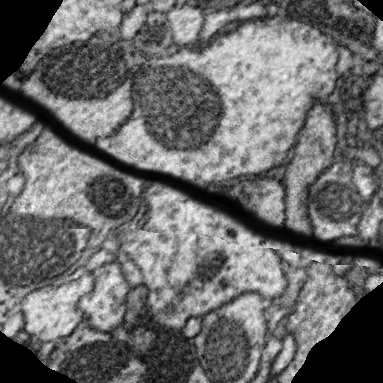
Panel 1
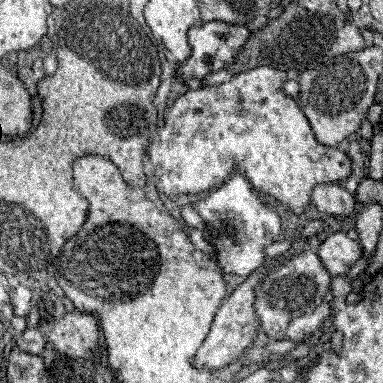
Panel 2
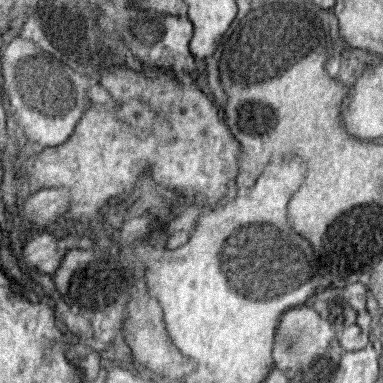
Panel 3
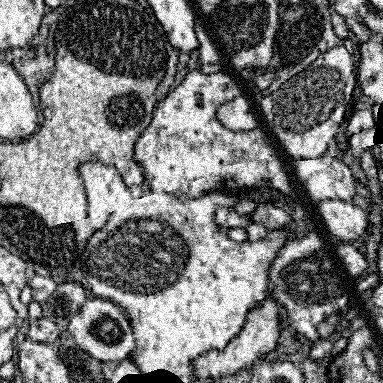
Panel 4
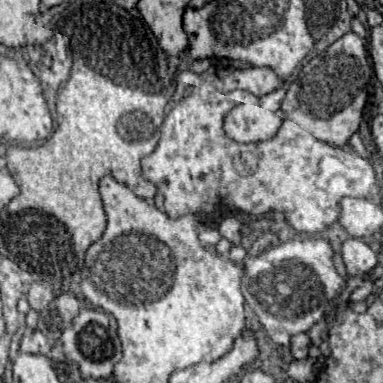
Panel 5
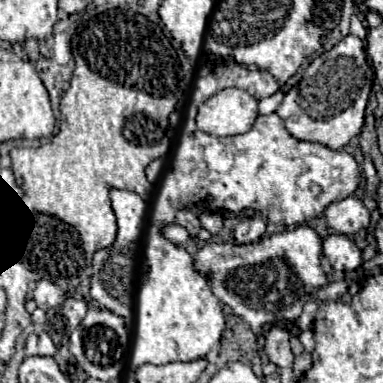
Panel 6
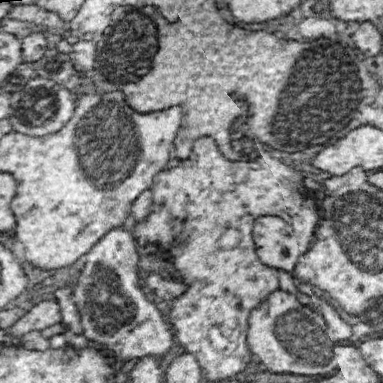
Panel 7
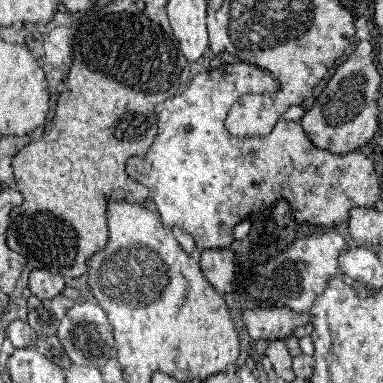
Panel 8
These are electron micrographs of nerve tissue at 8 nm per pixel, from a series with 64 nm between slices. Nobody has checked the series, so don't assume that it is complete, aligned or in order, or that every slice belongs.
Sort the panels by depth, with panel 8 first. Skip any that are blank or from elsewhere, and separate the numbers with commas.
8, 7, 6, 5, 4, 3, 2, 1

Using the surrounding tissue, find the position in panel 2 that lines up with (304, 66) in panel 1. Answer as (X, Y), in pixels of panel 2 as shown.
(180, 365)

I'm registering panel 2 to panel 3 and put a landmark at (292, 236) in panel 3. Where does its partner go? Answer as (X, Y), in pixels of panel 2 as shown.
(85, 237)

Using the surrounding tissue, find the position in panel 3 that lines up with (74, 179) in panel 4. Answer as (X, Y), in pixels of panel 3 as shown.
(303, 182)

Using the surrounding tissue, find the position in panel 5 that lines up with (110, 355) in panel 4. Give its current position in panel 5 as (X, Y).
(99, 368)

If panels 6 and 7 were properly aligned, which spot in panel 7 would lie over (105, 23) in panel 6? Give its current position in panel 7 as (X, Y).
(346, 70)

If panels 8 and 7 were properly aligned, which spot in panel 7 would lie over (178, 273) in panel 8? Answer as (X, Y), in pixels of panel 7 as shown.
(109, 197)

